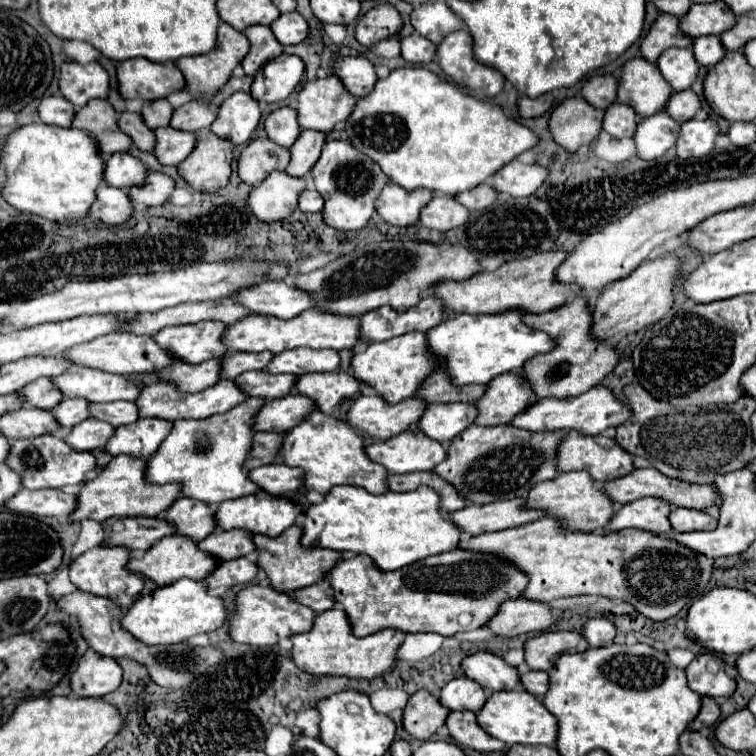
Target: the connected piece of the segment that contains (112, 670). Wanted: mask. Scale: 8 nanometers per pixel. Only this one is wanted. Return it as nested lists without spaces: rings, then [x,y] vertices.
[[[88,649],[80,659],[76,671],[70,675],[70,691],[78,697],[102,697],[120,685],[120,665],[110,659],[96,655]]]

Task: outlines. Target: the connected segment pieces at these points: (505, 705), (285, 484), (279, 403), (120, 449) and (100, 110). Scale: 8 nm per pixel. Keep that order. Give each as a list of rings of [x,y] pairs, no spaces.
[[[514,689],[514,691],[496,691],[488,697],[488,703],[482,707],[478,713],[478,723],[488,731],[492,737],[514,745],[554,745],[556,735],[558,735],[558,719],[544,707],[544,703],[524,691],[524,689]]]
[[[270,463],[258,469],[248,471],[248,479],[258,485],[262,491],[274,497],[290,497],[302,485],[300,469],[284,467],[282,463]]]
[[[290,393],[280,399],[266,401],[264,407],[254,415],[252,429],[288,433],[292,427],[304,421],[304,417],[310,415],[310,411],[312,411],[310,399],[304,399],[304,395]]]
[[[138,419],[132,425],[118,427],[112,439],[106,443],[104,451],[110,455],[130,455],[138,459],[148,459],[152,451],[164,441],[168,427],[172,423],[160,423],[160,419]]]
[[[92,99],[88,105],[78,109],[72,127],[88,131],[106,157],[112,153],[124,153],[132,145],[132,139],[118,127],[114,107],[104,99]]]

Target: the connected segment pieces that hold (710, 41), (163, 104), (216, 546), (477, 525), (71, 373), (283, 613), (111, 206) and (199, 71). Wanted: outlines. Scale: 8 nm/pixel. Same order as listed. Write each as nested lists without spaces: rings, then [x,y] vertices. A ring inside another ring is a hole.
[[[712,35],[712,37],[698,37],[694,41],[694,55],[696,55],[696,61],[702,67],[716,65],[724,57],[724,53],[726,53],[726,49],[724,49],[720,37],[716,37],[716,35]]]
[[[156,99],[156,101],[146,101],[142,107],[142,117],[148,127],[158,129],[158,127],[168,127],[172,119],[172,105],[166,99]]]
[[[216,531],[216,533],[210,533],[206,539],[202,539],[198,543],[198,547],[218,561],[246,557],[256,549],[256,547],[252,547],[250,535],[244,535],[244,531]]]
[[[522,499],[496,501],[488,505],[466,505],[464,509],[450,515],[452,523],[460,527],[464,533],[480,535],[488,531],[500,531],[508,527],[516,527],[522,523],[532,523],[544,517],[542,511],[524,507]]]
[[[72,365],[62,375],[52,377],[52,385],[68,399],[82,397],[90,403],[110,403],[118,399],[132,401],[142,391],[142,387],[128,383],[124,375],[114,375],[80,365]]]
[[[248,585],[236,595],[236,609],[234,615],[230,617],[228,635],[236,643],[266,647],[266,645],[276,645],[284,637],[308,631],[312,623],[314,623],[314,613],[308,611],[308,607],[300,607],[300,603],[292,603],[288,595],[272,591],[272,587]]]
[[[102,185],[96,197],[96,205],[92,205],[90,215],[98,217],[102,223],[108,225],[122,225],[126,223],[134,213],[132,199],[126,191],[110,185]]]
[[[220,23],[218,27],[218,41],[216,47],[210,53],[204,55],[194,55],[194,57],[182,57],[176,61],[178,69],[184,73],[186,79],[186,89],[190,93],[202,93],[202,95],[212,95],[216,89],[220,89],[232,75],[232,69],[244,59],[244,55],[250,51],[250,41],[242,31],[236,31],[228,23]]]

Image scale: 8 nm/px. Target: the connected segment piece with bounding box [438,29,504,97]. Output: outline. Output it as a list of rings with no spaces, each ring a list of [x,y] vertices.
[[[466,29],[454,31],[438,45],[440,67],[464,87],[482,89],[486,97],[494,97],[504,87],[504,75],[494,69],[482,65],[472,51],[472,35]]]

